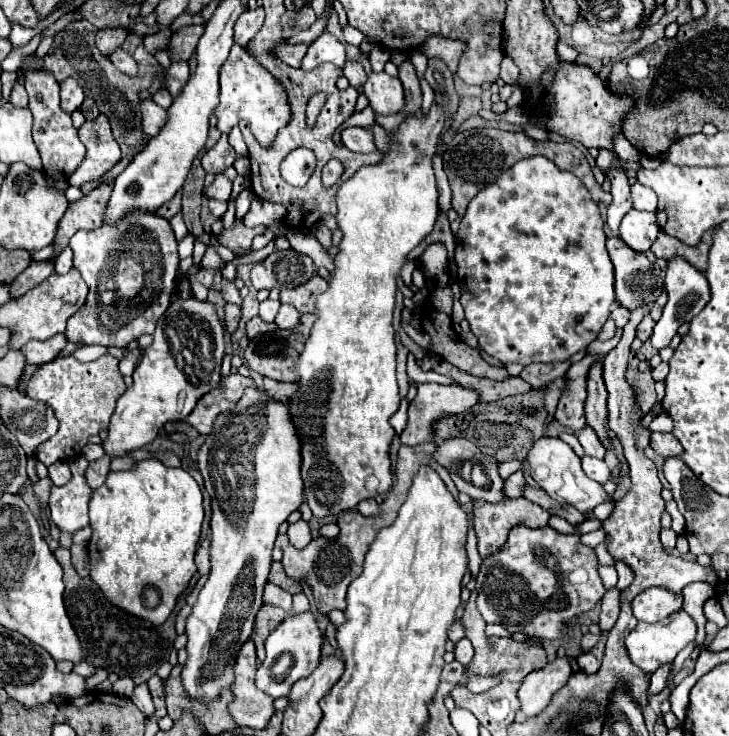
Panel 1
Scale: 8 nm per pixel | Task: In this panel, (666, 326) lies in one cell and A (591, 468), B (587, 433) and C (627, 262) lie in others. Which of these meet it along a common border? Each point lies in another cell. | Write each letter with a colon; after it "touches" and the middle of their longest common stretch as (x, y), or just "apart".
A: apart
B: apart
C: touches (664, 280)

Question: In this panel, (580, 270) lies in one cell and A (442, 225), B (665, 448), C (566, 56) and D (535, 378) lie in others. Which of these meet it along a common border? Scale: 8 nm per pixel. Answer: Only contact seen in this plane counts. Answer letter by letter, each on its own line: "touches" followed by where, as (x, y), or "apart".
A: touches (454, 254)
B: apart
C: apart
D: touches (546, 362)

